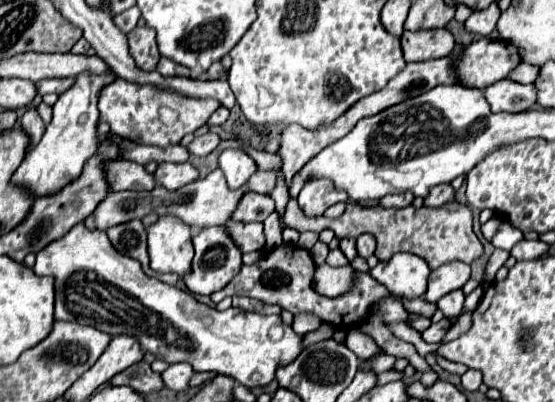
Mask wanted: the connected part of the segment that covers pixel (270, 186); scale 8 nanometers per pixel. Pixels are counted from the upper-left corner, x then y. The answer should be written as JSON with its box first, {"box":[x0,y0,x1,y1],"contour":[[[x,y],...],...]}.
{"box":[85,169,277,231],"contour":[[[215,169],[213,173],[209,173],[205,179],[197,179],[185,187],[181,187],[179,191],[167,191],[165,187],[155,187],[153,191],[111,191],[107,195],[107,199],[95,209],[93,215],[89,215],[85,219],[85,227],[87,229],[99,229],[105,231],[109,227],[115,227],[119,223],[127,223],[131,219],[141,219],[147,213],[157,213],[157,215],[175,215],[179,217],[185,225],[189,227],[211,227],[211,225],[223,225],[235,211],[239,199],[253,191],[253,193],[271,193],[277,185],[277,173],[275,171],[255,171],[255,175],[251,175],[251,179],[239,189],[239,191],[231,191],[225,183],[225,175],[221,173],[221,169]]]}

